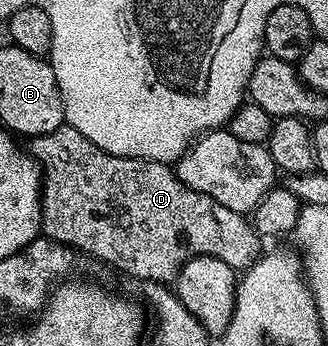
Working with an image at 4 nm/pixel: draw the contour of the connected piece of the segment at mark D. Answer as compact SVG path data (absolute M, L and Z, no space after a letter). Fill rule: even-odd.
M62 124L55 128L55 132L50 134L38 134L28 143L27 149L34 158L37 159L37 165L41 167L43 175L43 193L41 196L41 234L44 237L61 242L64 246L72 248L74 251L82 250L85 254L90 254L93 258L98 258L101 262L106 262L109 266L114 266L117 270L122 270L125 274L130 274L133 278L141 278L142 283L160 282L169 284L176 279L177 273L187 264L187 260L198 258L199 256L215 256L215 260L223 260L232 270L244 272L261 257L263 253L263 239L254 228L252 221L246 215L239 212L231 212L231 208L226 208L224 204L219 204L219 200L211 200L211 196L203 196L203 192L195 192L179 180L176 169L172 165L163 162L148 162L142 158L120 158L114 154L103 152L83 132L79 132L74 126Z

